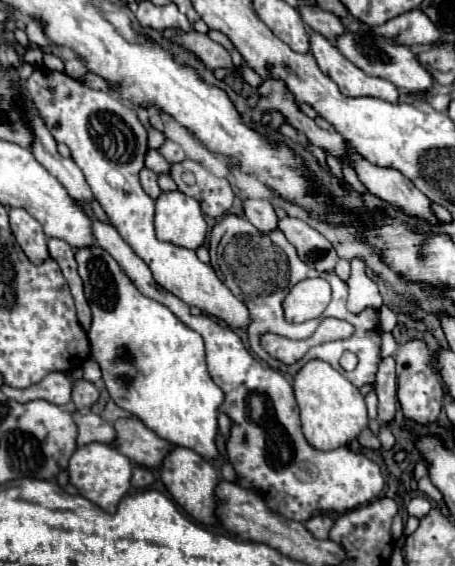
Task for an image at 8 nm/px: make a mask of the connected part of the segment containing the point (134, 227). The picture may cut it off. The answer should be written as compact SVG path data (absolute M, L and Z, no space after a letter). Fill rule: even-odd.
M46 66L34 68L32 76L26 80L26 92L28 92L30 100L34 102L34 108L38 110L38 114L46 122L54 140L64 142L70 148L72 160L84 172L88 186L92 188L92 192L94 192L96 200L100 202L100 206L104 208L104 212L108 214L112 226L132 246L132 250L150 266L154 280L162 288L166 288L168 292L172 292L174 296L184 300L188 306L196 306L204 314L216 316L232 328L244 328L246 330L248 324L250 324L250 312L246 310L246 304L240 302L222 284L222 280L216 276L212 266L200 262L194 250L188 250L188 248L182 248L182 246L176 246L176 244L168 244L168 242L160 242L156 238L156 234L154 234L154 200L142 190L140 180L138 180L138 172L144 168L144 156L148 152L148 146L146 146L146 130L140 124L136 110L130 104L122 102L114 92L92 90L92 88L84 86L80 80L74 80L68 74L50 70Z

